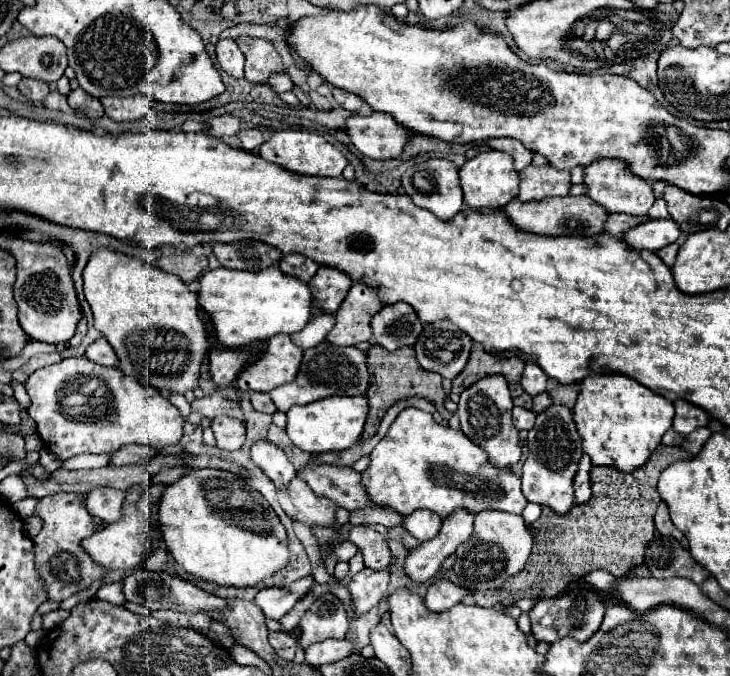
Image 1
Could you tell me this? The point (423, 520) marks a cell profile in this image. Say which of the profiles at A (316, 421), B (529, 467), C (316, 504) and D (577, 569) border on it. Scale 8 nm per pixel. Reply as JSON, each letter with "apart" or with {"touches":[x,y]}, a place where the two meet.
{"A":"apart","B":"apart","C":"apart","D":"apart"}

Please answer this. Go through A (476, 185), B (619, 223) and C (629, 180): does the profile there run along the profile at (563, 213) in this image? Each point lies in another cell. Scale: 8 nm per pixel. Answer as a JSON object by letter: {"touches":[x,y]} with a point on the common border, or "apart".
{"A":{"touches":[508,202]},"B":{"touches":[604,222]},"C":{"touches":[597,203]}}

